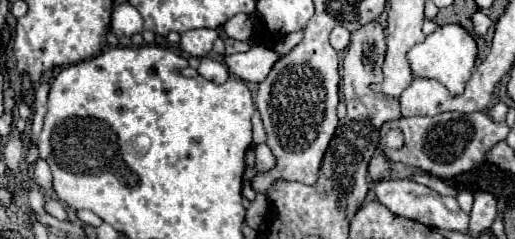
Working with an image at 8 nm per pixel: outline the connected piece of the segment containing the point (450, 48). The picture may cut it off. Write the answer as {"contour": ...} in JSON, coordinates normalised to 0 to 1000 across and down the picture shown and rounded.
{"contour":[[[866,100],[847,117],[835,151],[827,151],[823,176],[808,184],[796,218],[792,218],[792,251],[796,251],[796,285],[804,318],[816,326],[843,326],[850,343],[858,343],[878,402],[897,393],[905,343],[913,335],[913,301],[924,268],[928,243],[928,192],[920,151],[893,100]]]}

